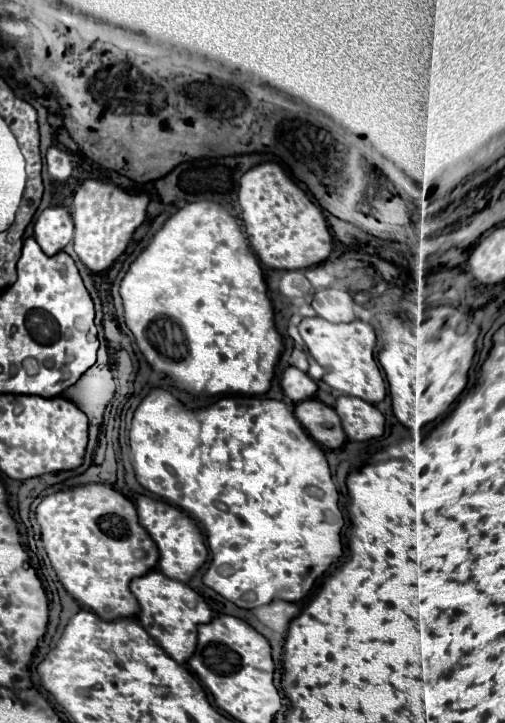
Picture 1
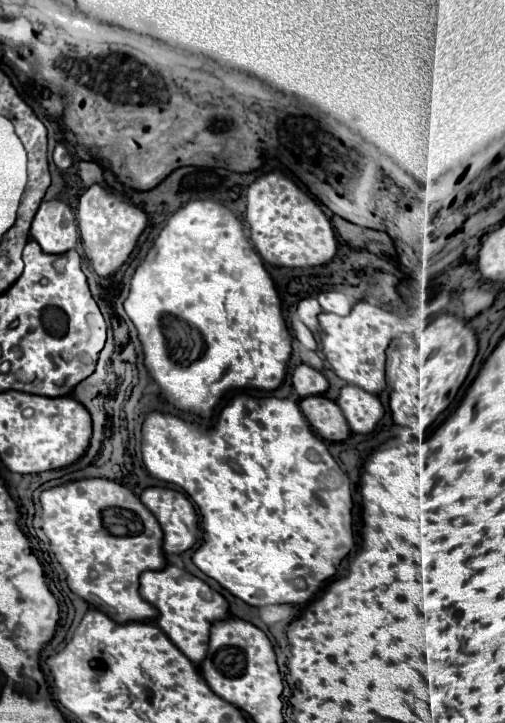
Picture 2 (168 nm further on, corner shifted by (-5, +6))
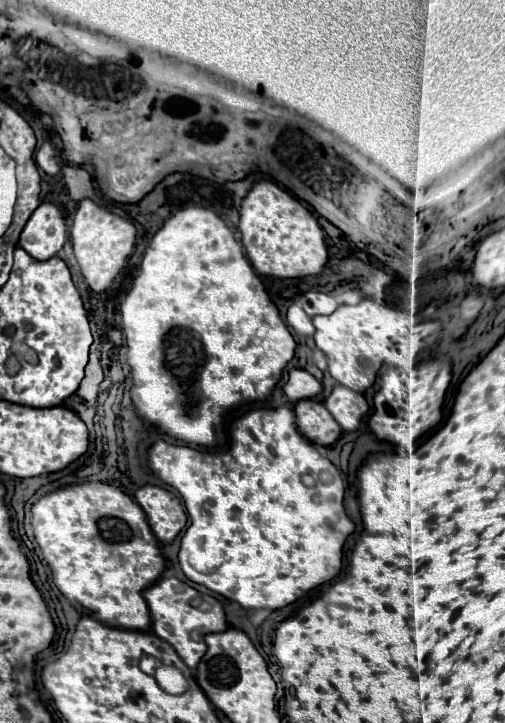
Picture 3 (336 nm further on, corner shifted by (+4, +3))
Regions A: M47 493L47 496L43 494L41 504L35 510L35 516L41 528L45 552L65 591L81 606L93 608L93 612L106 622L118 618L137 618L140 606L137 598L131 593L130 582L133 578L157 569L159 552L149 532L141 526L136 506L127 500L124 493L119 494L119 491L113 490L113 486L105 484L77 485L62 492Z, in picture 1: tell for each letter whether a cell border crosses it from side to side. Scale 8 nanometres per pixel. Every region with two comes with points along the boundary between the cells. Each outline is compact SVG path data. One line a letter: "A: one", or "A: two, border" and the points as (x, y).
A: one

